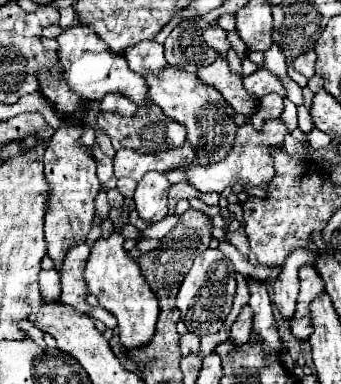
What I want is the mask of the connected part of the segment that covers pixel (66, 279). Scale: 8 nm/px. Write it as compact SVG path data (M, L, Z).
M79 243L79 245L71 247L63 259L61 269L57 269L59 277L61 277L61 303L65 303L85 315L91 313L91 305L87 303L89 289L83 279L89 249L91 247L87 247L87 243Z

